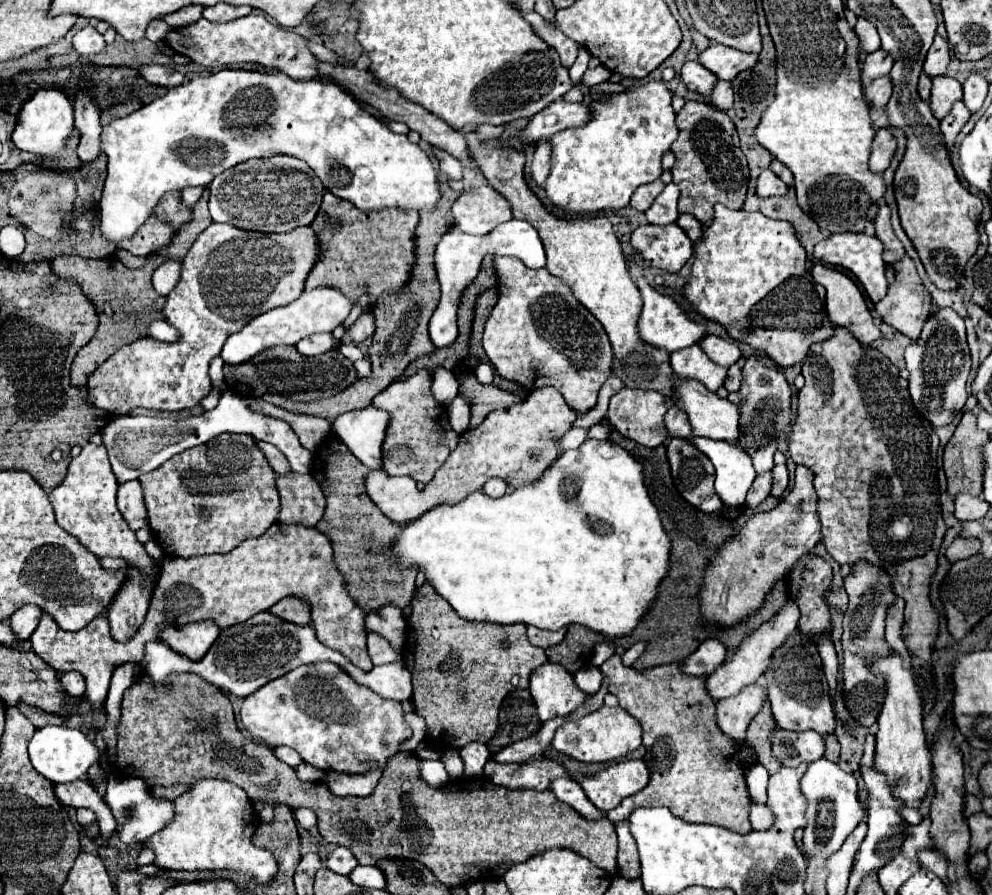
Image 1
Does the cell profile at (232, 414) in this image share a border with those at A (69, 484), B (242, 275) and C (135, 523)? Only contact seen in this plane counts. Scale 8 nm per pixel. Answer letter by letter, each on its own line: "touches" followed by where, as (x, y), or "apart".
A: touches (110, 463)
B: touches (118, 415)
C: touches (129, 481)

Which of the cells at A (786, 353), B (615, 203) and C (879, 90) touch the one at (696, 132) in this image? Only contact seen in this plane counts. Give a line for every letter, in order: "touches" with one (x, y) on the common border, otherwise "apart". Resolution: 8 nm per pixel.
A: touches (725, 206)
B: touches (677, 131)
C: apart

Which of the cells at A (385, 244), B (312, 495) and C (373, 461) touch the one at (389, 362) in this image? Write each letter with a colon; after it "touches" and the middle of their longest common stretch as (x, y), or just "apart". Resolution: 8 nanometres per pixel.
A: touches (409, 271)
B: apart
C: touches (351, 410)

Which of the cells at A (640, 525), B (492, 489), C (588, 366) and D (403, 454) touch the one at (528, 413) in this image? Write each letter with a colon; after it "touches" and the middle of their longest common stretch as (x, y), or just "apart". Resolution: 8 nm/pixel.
A: touches (550, 464)
B: touches (497, 478)
C: touches (560, 393)
D: touches (445, 459)

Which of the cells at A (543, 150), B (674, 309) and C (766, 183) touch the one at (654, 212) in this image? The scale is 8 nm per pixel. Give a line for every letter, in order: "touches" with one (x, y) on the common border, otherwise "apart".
A: apart
B: apart
C: apart

